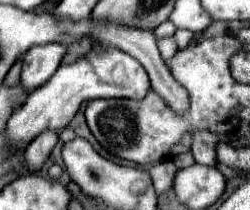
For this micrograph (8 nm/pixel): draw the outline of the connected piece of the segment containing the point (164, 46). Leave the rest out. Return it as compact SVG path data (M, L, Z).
M161 38L161 40L157 40L157 48L159 48L159 52L161 52L161 58L163 58L163 60L173 58L173 56L175 56L175 52L177 52L177 46L175 46L173 38Z

